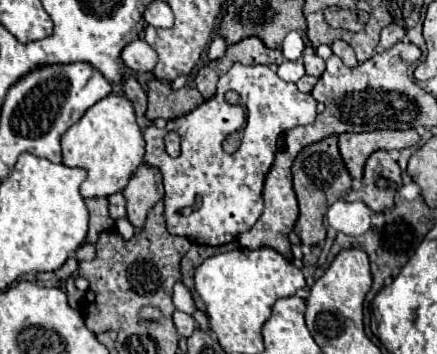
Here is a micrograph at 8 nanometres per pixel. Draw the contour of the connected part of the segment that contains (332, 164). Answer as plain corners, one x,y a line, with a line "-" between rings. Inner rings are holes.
327,137
323,141
311,143
301,149
301,153
293,161
293,189
299,201
299,219
295,223
295,233
299,235
303,245
321,245
325,241
325,225
323,217
331,201
341,199
351,189
351,175
341,159
337,137

